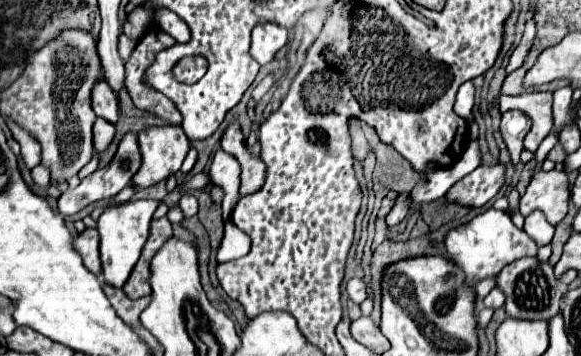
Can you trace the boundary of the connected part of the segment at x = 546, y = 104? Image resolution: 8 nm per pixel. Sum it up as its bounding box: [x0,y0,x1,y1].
[500,92,552,152]

